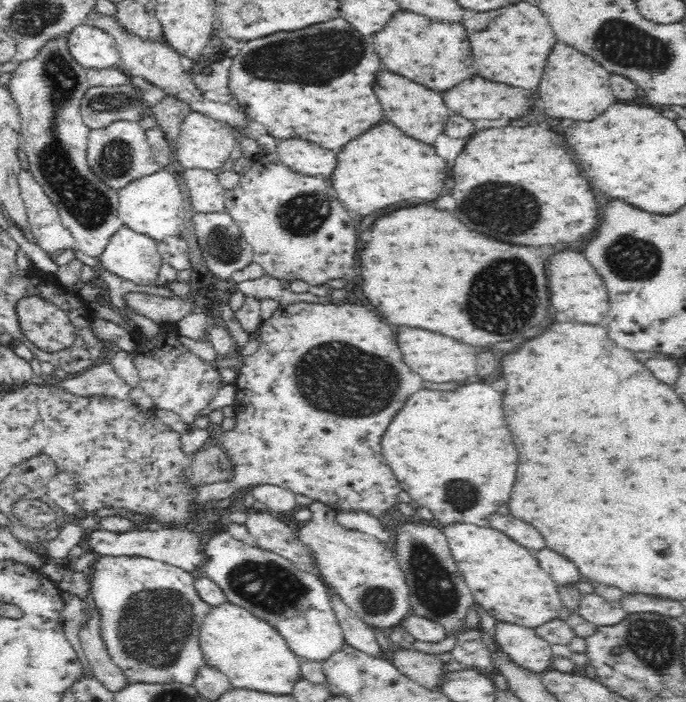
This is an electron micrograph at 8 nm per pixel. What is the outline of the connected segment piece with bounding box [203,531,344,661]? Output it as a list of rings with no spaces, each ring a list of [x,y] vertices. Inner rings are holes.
[[[224,531],[206,542],[207,559],[204,572],[226,595],[232,604],[244,604],[258,616],[272,620],[290,648],[305,661],[324,661],[342,643],[343,634],[332,612],[326,586],[320,578],[294,567],[288,559],[268,552],[258,545],[236,540]]]

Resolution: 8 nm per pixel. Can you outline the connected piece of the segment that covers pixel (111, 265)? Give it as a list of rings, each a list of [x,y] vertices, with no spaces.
[[[124,223],[110,236],[100,262],[106,270],[140,285],[153,284],[163,264],[157,240]]]

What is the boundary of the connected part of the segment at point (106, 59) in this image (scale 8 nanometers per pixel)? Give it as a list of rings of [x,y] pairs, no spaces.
[[[87,22],[70,30],[68,45],[72,56],[85,68],[120,64],[121,54],[115,39]]]

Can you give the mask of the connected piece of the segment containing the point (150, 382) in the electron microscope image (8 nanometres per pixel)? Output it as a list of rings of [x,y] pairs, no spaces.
[[[124,300],[122,306],[114,304],[114,308],[120,318],[125,318],[125,320],[118,320],[116,324],[124,328],[132,340],[132,348],[124,350],[124,352],[130,356],[130,360],[138,372],[138,387],[152,398],[158,409],[172,410],[172,408],[176,408],[176,414],[180,414],[180,420],[186,426],[186,430],[179,433],[184,453],[189,455],[200,450],[211,439],[208,431],[198,428],[195,422],[202,412],[206,412],[210,408],[210,404],[216,400],[221,389],[221,376],[218,370],[182,343],[180,338],[184,336],[184,333],[180,331],[178,321],[160,320],[159,323],[156,323],[158,330],[154,334],[146,334],[144,326],[140,326],[136,322],[136,318],[140,316],[138,309],[134,305],[130,305],[128,300]]]

